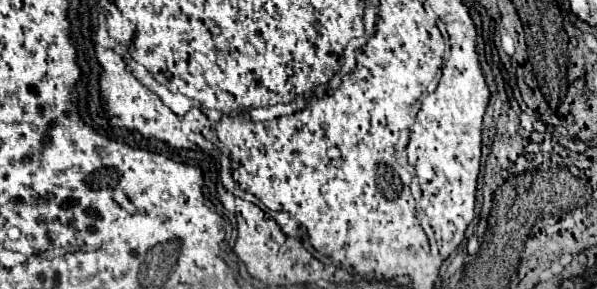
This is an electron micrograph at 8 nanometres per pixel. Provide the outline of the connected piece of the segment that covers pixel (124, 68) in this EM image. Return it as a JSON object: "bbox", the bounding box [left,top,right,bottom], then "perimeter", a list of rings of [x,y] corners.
{"bbox":[95,46,193,149],"perimeter":[[[95,46],[96,57],[102,67],[101,95],[107,99],[107,117],[109,123],[123,129],[133,129],[143,133],[145,137],[155,137],[161,141],[171,143],[177,149],[193,149],[193,141],[189,139],[189,133],[193,133],[193,125],[187,117],[177,117],[155,91],[149,91],[141,81],[133,75],[131,67],[125,63],[125,59],[113,51],[101,46]]]}

